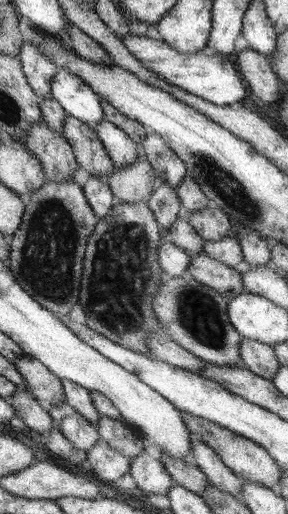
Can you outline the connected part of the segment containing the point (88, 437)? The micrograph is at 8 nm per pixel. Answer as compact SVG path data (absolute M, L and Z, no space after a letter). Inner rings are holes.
M66 402L50 407L48 412L55 427L60 429L75 449L87 452L100 440L98 429Z

